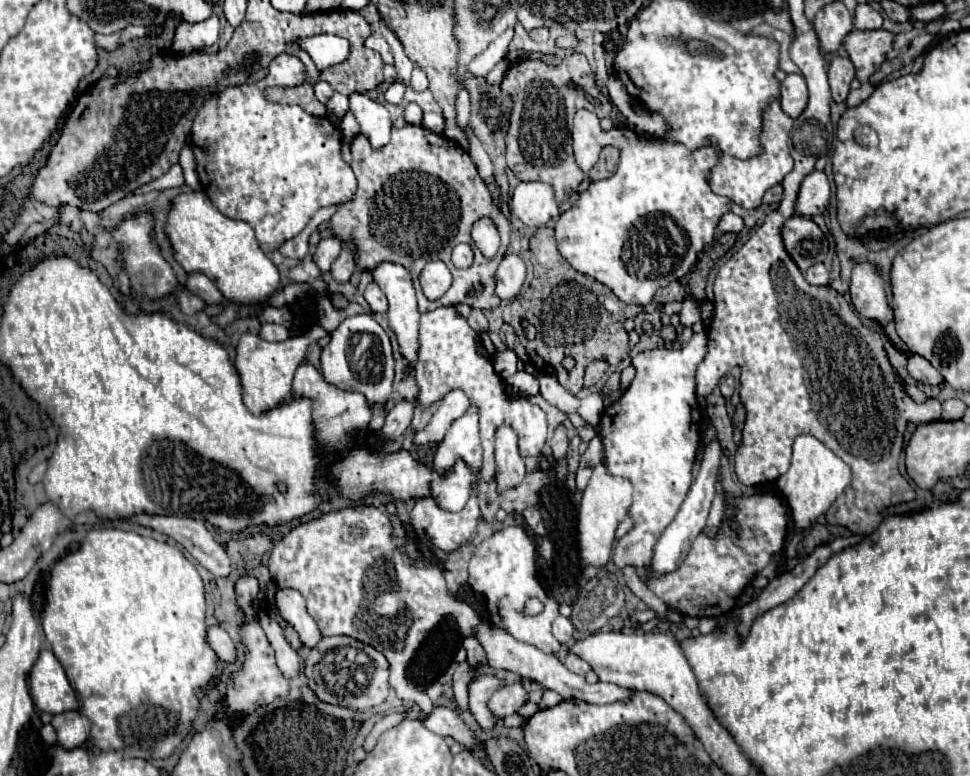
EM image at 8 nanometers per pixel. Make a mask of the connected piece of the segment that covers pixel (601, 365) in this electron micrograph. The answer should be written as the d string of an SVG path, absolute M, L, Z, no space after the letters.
M594 361L588 369L586 369L586 375L584 375L584 385L586 387L592 387L600 381L600 377L606 373L608 369L608 363L606 361Z

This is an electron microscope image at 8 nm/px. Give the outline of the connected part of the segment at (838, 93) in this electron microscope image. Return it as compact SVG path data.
M836 55L830 59L828 63L828 81L830 81L830 89L832 89L832 99L834 101L846 101L848 91L850 91L850 83L854 79L854 65L848 57Z

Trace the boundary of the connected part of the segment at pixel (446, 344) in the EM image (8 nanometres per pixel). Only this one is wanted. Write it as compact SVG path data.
M438 307L434 311L422 313L420 317L420 353L418 353L418 363L416 363L416 385L418 385L418 403L424 407L430 407L434 401L440 401L446 393L450 393L452 389L462 389L468 397L470 403L478 409L480 413L480 439L482 439L482 449L484 449L484 463L482 463L482 471L480 477L482 481L490 483L496 477L496 459L494 459L494 435L496 429L500 425L510 425L516 435L518 435L518 449L522 457L528 455L538 455L546 443L546 433L548 433L548 421L546 421L546 413L530 403L528 397L520 397L520 395L508 395L502 377L496 373L494 365L492 365L492 357L480 355L476 349L476 343L480 341L480 335L468 325L468 319L458 315L454 307Z

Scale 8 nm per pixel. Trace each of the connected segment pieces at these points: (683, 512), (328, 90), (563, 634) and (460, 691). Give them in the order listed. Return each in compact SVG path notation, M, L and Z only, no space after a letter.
M714 439L712 443L708 443L704 447L704 455L702 455L702 465L700 471L690 487L690 493L686 497L686 501L682 503L676 519L666 527L666 531L662 533L662 537L658 539L656 547L654 547L654 559L652 559L652 577L660 577L664 573L670 573L674 569L678 569L684 561L684 557L690 551L692 541L698 537L698 533L704 529L706 525L706 517L710 513L712 507L712 499L716 495L716 483L718 483L718 469L720 469L720 457L722 457L722 447L718 443L718 439Z
M318 81L316 85L314 85L314 91L316 91L316 97L318 97L318 101L320 103L328 103L328 99L332 97L332 93L334 93L334 89L326 83L326 81Z
M558 617L556 621L554 621L554 625L552 625L552 633L554 633L554 637L564 645L564 643L570 643L572 639L574 639L574 625L572 625L572 621L568 619L568 617Z
M460 663L454 673L454 699L462 711L468 709L468 693L466 687L474 677L474 667L470 663Z

